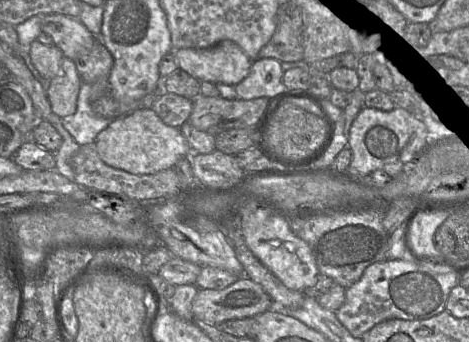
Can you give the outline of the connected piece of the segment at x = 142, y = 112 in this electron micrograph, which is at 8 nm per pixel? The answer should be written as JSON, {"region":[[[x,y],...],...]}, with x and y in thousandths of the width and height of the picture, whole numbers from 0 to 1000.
{"region":[[[322,316],[294,319],[237,351],[205,398],[200,421],[228,482],[290,512],[369,491],[382,465],[409,447],[382,374],[352,363]]]}

